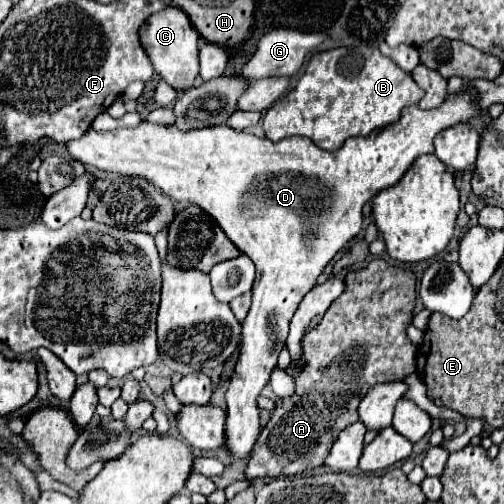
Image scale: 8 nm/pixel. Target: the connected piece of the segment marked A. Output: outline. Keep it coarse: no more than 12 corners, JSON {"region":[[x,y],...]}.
{"region":[[375,258],[303,336],[245,474],[325,466],[377,382],[417,372],[415,274]]}

